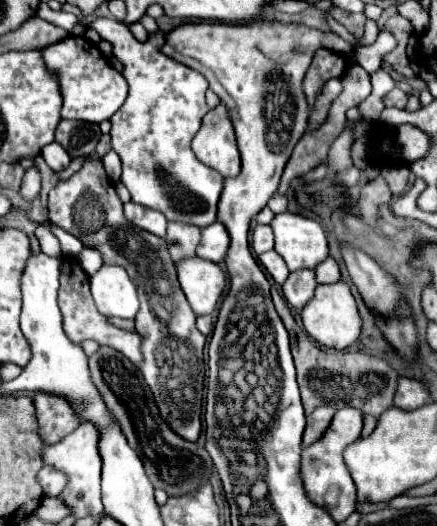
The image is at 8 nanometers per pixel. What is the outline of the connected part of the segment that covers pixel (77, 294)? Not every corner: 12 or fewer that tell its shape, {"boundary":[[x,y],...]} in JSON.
{"boundary":[[65,256],[59,308],[67,336],[141,366],[141,336],[99,316],[89,278]]}

